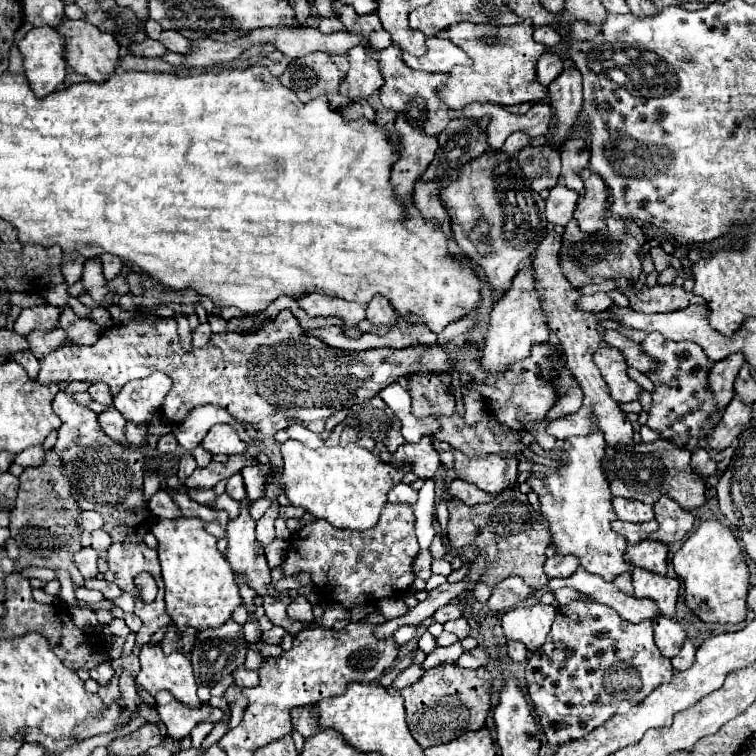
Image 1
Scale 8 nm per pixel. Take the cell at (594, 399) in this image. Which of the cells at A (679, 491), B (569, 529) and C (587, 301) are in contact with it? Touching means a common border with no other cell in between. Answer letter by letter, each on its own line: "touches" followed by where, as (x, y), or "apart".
A: touches (620, 444)
B: touches (589, 432)
C: touches (582, 309)

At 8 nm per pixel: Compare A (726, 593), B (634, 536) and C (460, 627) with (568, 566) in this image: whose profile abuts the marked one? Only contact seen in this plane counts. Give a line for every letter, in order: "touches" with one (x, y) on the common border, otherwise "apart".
A: apart
B: apart
C: apart

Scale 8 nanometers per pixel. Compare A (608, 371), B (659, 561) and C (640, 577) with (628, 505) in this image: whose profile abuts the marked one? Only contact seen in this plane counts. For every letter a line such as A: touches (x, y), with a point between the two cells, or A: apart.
A: apart
B: apart
C: apart

